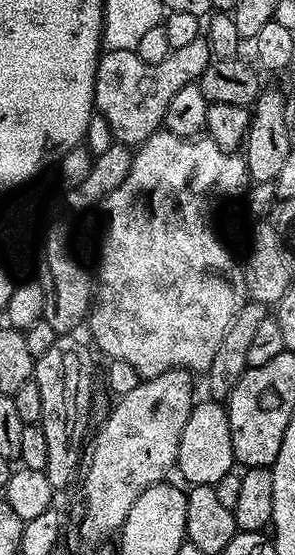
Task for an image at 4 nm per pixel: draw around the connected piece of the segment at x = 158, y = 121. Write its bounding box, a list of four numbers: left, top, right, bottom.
[95,36,213,147]

